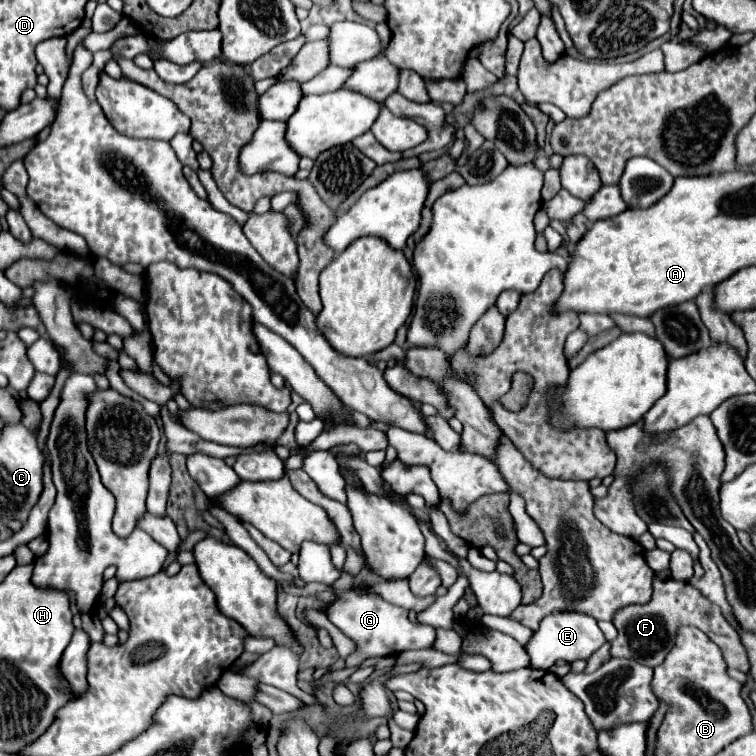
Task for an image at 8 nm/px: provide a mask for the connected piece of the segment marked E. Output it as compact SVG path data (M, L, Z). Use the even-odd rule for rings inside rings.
M564 612L564 614L556 614L556 616L546 616L540 622L540 628L534 632L532 640L526 644L526 652L530 654L532 668L548 670L556 660L566 660L566 662L586 660L604 642L606 642L606 638L600 632L596 620L592 620L590 616L580 616L576 612Z

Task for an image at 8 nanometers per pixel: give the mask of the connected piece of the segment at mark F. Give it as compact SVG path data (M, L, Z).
M654 578L652 600L644 606L632 606L632 608L620 610L620 614L616 614L616 620L612 620L612 622L618 628L618 638L610 642L610 656L612 658L630 658L630 660L636 660L648 668L654 668L670 652L670 648L674 644L676 628L678 626L696 626L714 644L720 646L728 668L740 670L744 674L750 670L746 648L742 646L738 632L724 620L720 608L714 602L710 602L690 582L678 582L672 578L668 578L668 580Z

